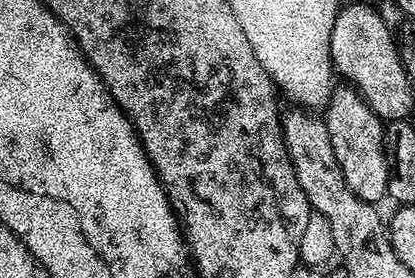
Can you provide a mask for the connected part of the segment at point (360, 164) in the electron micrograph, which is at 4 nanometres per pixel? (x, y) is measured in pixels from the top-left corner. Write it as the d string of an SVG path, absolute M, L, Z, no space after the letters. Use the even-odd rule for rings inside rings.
M337 85L335 89L333 89L332 96L326 103L326 111L328 110L328 114L326 113L326 121L330 138L336 149L337 156L340 157L340 167L342 168L342 174L346 180L346 184L363 202L376 204L379 203L378 200L380 197L383 199L388 193L388 155L384 152L384 132L386 126L351 85L340 85ZM360 141L369 142L369 144L372 145L372 150L355 150L352 145Z

